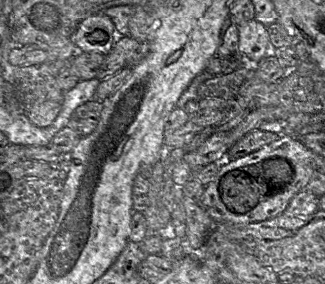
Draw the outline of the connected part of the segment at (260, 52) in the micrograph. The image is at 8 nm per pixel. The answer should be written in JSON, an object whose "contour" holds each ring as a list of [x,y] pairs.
{"contour":[[[255,19],[239,27],[239,47],[248,57],[250,65],[259,63],[264,57],[277,52],[271,48],[268,27]]]}

